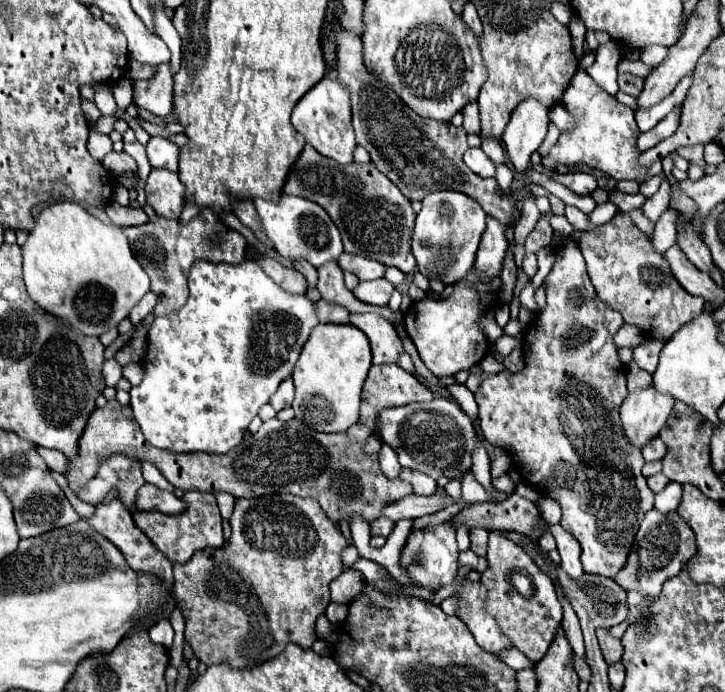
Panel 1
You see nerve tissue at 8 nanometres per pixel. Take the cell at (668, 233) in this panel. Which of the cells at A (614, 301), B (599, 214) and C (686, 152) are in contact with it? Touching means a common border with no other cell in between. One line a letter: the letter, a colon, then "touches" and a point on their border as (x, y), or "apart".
A: touches (653, 246)
B: apart
C: apart

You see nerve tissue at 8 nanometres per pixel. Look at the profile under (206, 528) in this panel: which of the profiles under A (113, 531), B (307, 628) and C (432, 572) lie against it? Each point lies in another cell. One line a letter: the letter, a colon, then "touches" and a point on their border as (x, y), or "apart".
A: touches (150, 540)
B: touches (195, 552)
C: apart

